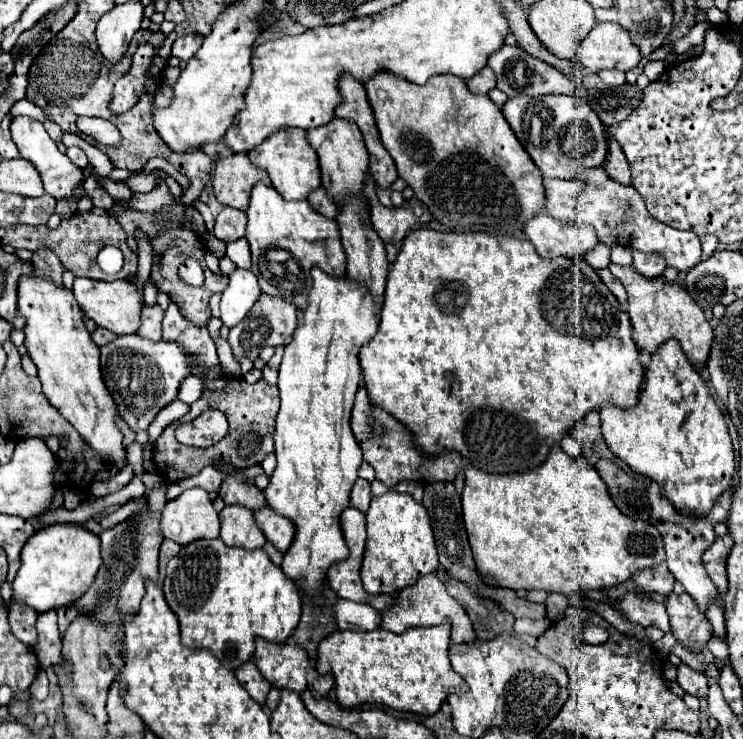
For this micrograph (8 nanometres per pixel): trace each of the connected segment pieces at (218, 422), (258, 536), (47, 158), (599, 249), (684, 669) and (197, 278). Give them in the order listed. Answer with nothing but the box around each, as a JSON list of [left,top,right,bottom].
[[177,408,229,448],[219,504,267,548],[11,116,85,200],[585,242,611,270],[677,664,709,698],[179,258,203,286]]

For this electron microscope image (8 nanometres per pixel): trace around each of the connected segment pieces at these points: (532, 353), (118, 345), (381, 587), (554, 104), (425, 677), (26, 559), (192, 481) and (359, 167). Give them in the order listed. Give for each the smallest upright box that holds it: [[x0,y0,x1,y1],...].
[[359,228,643,472],[101,334,191,432],[361,490,437,594],[503,96,607,180],[317,622,467,714],[13,524,101,614],[167,466,225,500],[307,116,369,204]]

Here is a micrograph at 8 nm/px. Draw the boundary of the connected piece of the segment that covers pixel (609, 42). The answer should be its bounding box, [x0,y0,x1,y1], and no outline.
[577,22,641,72]

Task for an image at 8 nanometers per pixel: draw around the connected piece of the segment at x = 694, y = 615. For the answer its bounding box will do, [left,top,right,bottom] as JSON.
[667,582,713,652]

